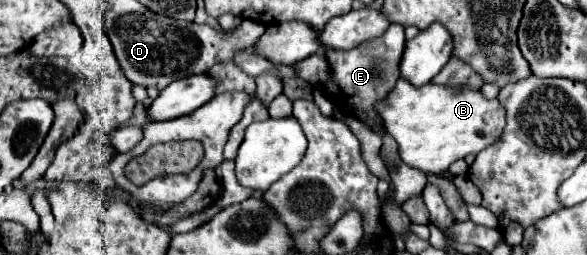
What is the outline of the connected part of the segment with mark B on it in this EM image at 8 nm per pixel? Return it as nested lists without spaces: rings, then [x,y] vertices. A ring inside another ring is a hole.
[[[398,80],[390,96],[378,104],[378,114],[398,142],[402,160],[426,174],[442,174],[452,162],[492,146],[506,124],[504,106],[496,98],[484,98],[480,90],[440,84],[414,86],[408,80]]]

